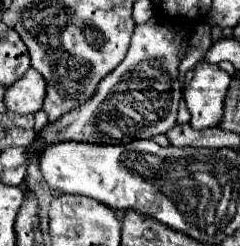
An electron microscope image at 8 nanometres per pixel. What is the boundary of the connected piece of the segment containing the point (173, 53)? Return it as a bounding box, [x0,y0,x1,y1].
[35,17,187,149]

